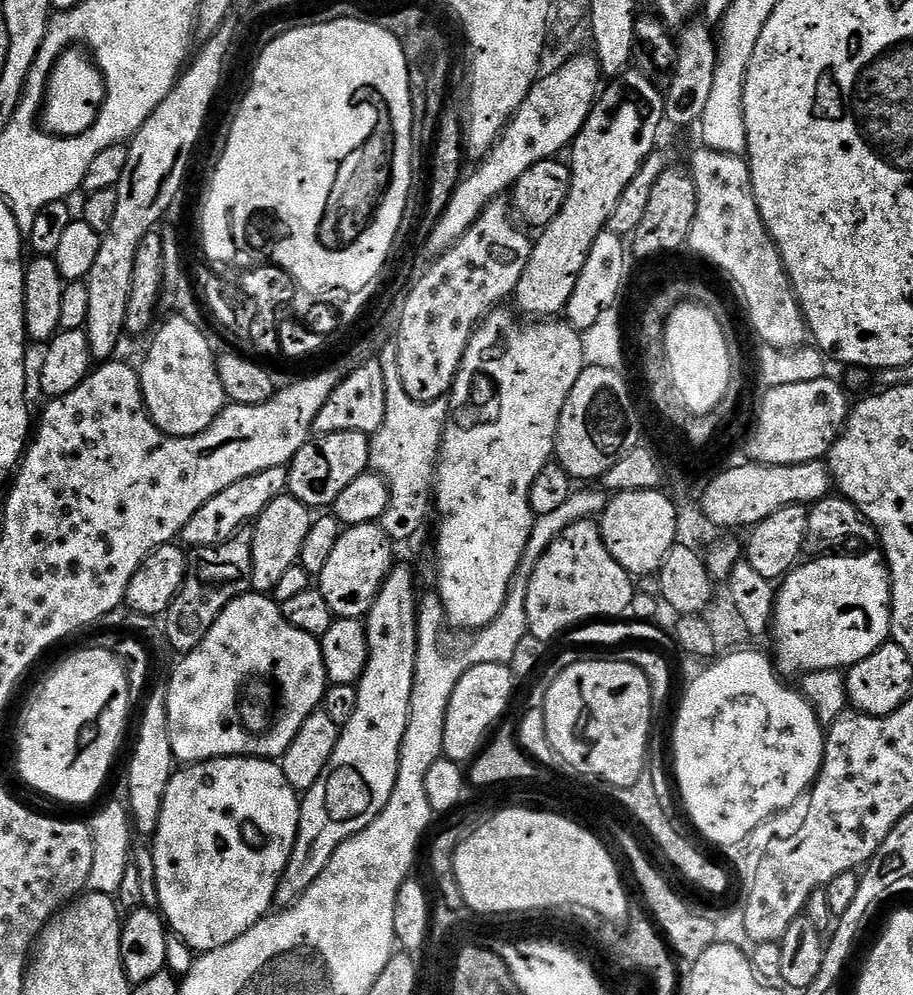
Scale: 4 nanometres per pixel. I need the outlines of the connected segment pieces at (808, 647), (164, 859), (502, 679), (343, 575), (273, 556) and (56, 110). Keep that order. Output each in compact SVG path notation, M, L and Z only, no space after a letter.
M881 553L824 554L821 560L801 563L784 577L775 593L771 631L776 631L774 664L785 677L803 677L809 672L847 670L874 654L889 639L892 631L892 590Z
M220 756L172 773L150 849L157 875L159 911L167 927L191 949L203 954L226 946L269 915L280 875L286 870L300 829L300 802L301 797L272 758Z
M479 664L462 674L458 686L454 686L454 694L450 694L446 710L444 756L447 759L464 766L483 749L486 737L497 727L496 719L512 700L512 684L514 677L507 664Z
M379 523L354 524L340 533L334 551L326 566L322 566L318 587L333 617L342 620L359 620L367 617L384 585L384 579L394 567L393 541L385 534Z
M290 494L274 498L266 510L256 517L252 533L252 587L251 591L261 594L275 593L279 580L286 575L286 570L300 559L302 542L310 534L313 513L300 500Z
M78 48L68 49L56 61L48 80L41 107L40 124L43 131L54 136L80 136L97 120L105 98L103 72L89 55Z

